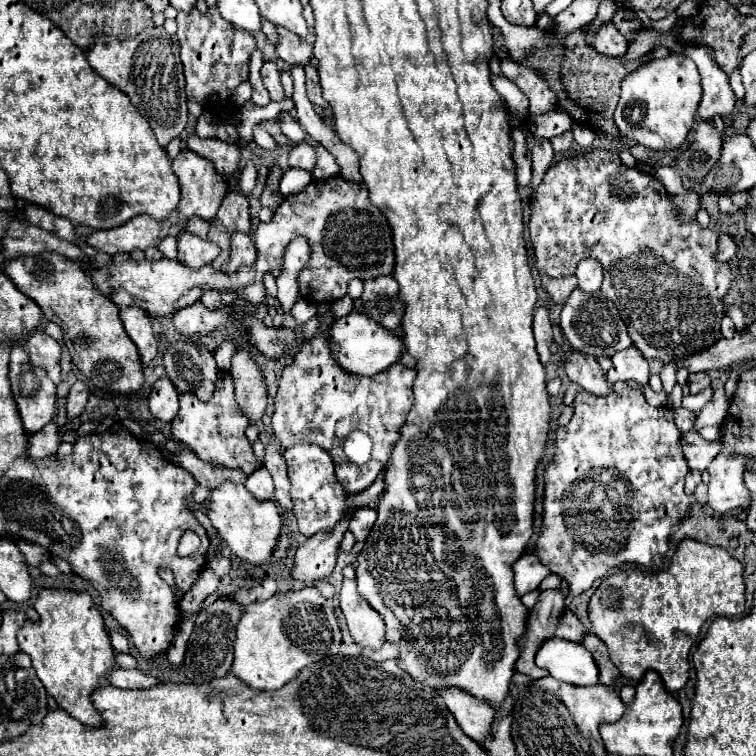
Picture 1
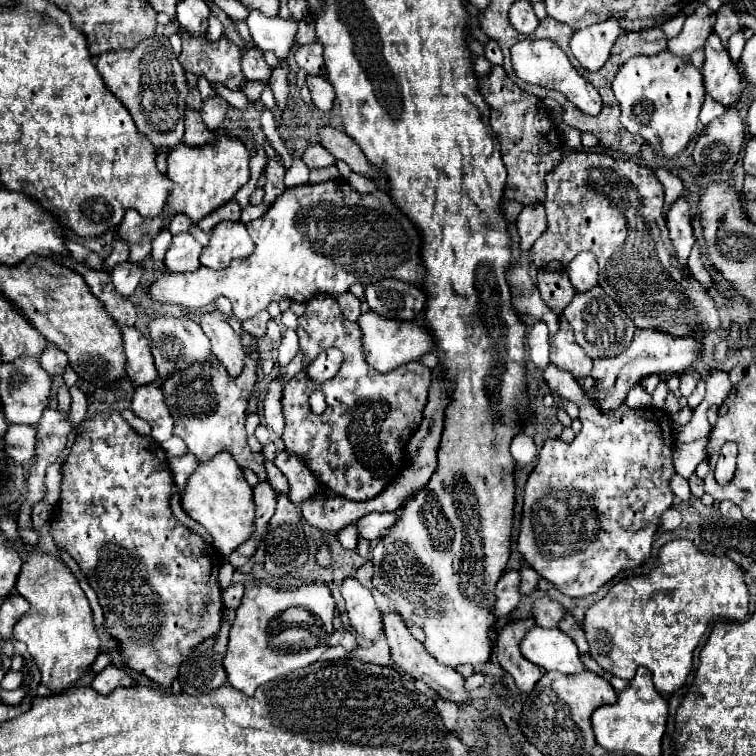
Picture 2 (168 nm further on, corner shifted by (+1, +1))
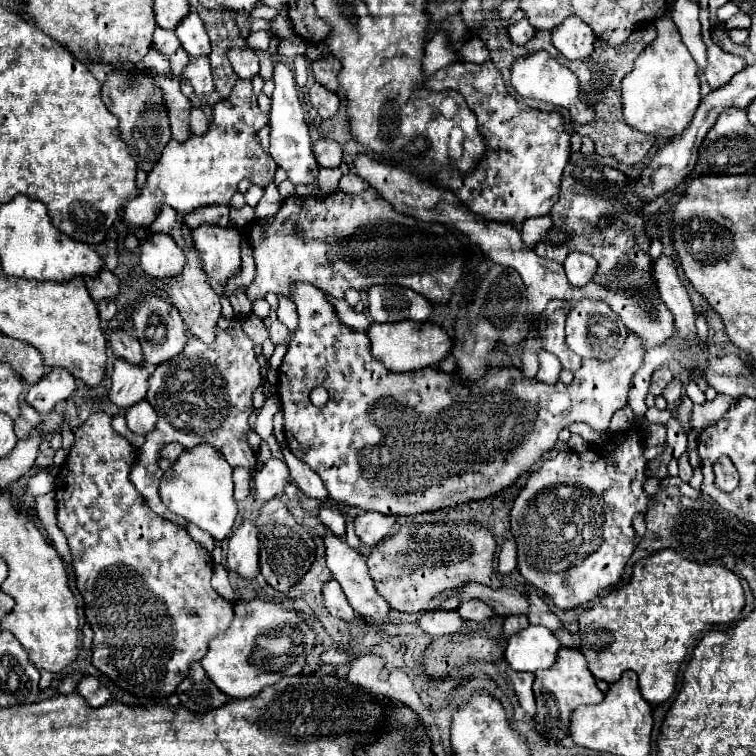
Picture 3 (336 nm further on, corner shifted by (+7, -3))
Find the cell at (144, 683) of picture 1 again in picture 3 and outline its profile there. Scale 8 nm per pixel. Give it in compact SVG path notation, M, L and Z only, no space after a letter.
M85 675L79 685L77 685L77 693L91 705L91 707L99 707L105 705L111 699L111 691L93 675Z

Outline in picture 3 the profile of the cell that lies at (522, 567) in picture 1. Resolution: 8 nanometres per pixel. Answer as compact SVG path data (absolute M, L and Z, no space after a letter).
M471 599L471 601L465 601L459 605L459 615L463 619L469 619L469 621L475 621L475 623L481 623L481 621L487 621L493 617L493 607L479 601L479 599Z

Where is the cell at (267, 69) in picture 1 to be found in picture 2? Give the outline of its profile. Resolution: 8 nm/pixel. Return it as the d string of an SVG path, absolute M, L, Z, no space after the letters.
M249 47L243 53L241 69L243 69L247 81L253 81L253 77L259 81L269 81L269 77L271 77L271 69L267 67L267 63L263 59L263 51L259 51L259 47Z

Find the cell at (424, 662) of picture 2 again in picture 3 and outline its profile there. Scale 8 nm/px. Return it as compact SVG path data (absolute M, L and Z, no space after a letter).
M327 531L327 537L325 537L325 547L327 547L327 567L329 571L333 573L333 577L341 583L351 607L355 609L355 613L359 617L363 617L365 621L369 623L387 623L389 619L389 603L385 599L381 599L381 595L377 593L375 589L375 583L373 579L369 577L369 571L367 571L367 565L365 565L365 559L355 551L351 549L345 539L337 539L333 533Z

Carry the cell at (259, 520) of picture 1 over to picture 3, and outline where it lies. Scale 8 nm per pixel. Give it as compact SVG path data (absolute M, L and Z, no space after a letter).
M201 445L187 449L173 463L173 469L167 471L159 485L159 495L169 511L183 517L187 523L193 523L207 531L217 543L229 539L231 529L237 519L237 501L233 497L233 479L231 465L225 461L221 451L211 445Z

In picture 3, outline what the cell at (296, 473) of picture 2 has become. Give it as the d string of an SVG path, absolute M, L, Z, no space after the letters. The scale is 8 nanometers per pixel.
M271 457L261 469L255 471L253 481L255 481L257 497L261 501L269 501L269 499L281 495L291 479L289 479L287 465L281 459Z

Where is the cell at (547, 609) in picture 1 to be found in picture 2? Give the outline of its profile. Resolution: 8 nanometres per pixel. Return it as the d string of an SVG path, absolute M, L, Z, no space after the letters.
M533 619L511 621L499 629L497 643L495 643L495 655L499 665L515 679L515 685L525 693L531 693L539 677L543 675L543 667L529 663L519 653L519 643L531 627L535 627Z

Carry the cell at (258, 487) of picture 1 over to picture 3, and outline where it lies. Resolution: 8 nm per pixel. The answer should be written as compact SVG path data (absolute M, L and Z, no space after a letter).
M243 521L227 541L227 567L243 579L259 573L259 539L255 521Z

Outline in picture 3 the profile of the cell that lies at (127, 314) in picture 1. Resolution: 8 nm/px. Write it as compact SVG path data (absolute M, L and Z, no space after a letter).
M117 357L111 379L113 387L109 391L109 399L119 409L129 409L131 405L145 399L145 391L149 385L149 369L145 365L135 365L123 357Z

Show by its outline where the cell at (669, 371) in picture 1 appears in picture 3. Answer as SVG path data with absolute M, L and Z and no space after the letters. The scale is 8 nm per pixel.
M717 395L715 401L711 401L711 403L705 403L705 405L694 404L691 413L691 425L693 429L700 433L703 427L709 427L721 415L725 415L725 411L733 403L735 403L735 399L731 399L727 395Z

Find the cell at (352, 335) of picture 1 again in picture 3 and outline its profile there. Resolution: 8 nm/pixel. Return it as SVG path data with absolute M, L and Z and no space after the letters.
M397 321L397 323L371 323L369 325L369 341L371 355L379 359L389 371L405 373L421 367L437 365L451 351L451 337L433 323L413 323L413 321Z

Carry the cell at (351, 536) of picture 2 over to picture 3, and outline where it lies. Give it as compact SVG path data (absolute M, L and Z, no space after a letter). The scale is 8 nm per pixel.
M319 511L319 519L323 521L323 525L327 529L331 529L331 533L335 537L345 537L347 523L345 523L345 517L341 513L337 513L337 511Z

